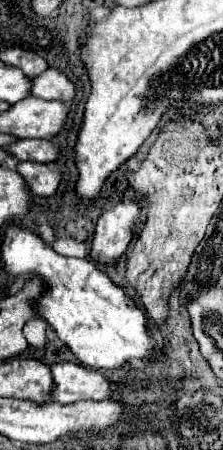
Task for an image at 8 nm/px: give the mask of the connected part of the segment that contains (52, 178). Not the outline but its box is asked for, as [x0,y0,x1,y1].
[17,162,61,196]

